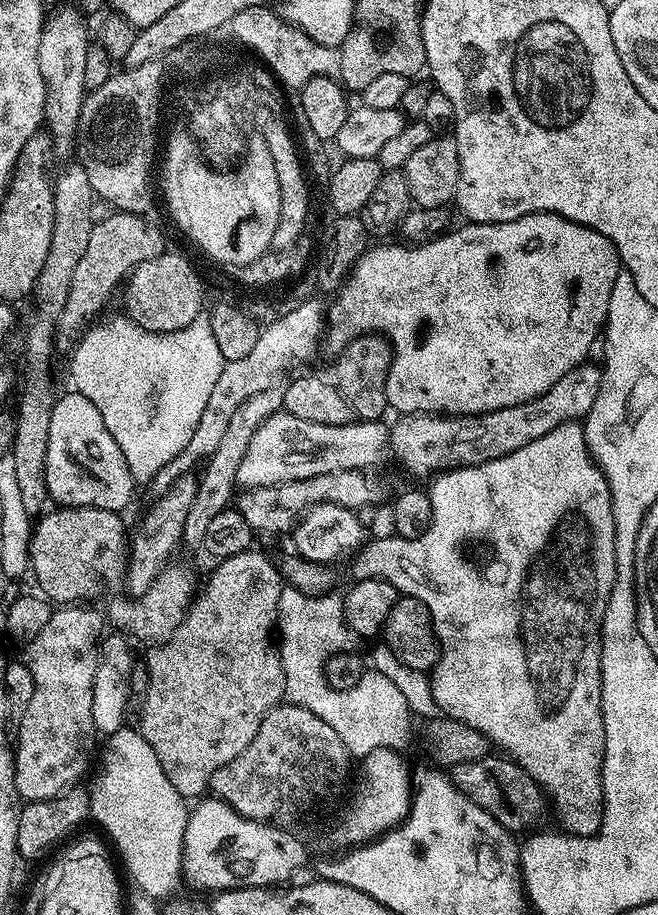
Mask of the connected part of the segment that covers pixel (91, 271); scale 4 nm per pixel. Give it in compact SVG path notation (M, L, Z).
M119 210L109 213L109 216L101 215L95 221L86 250L74 269L69 298L66 299L65 309L56 324L55 339L61 345L75 345L81 333L93 323L92 315L111 298L112 290L121 285L133 268L166 251L163 234L158 229L151 228L144 221L143 215Z

